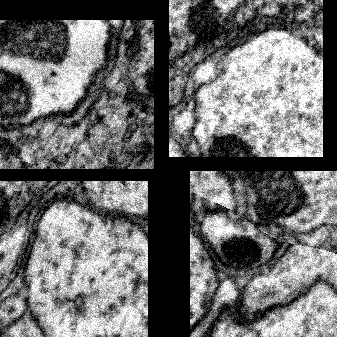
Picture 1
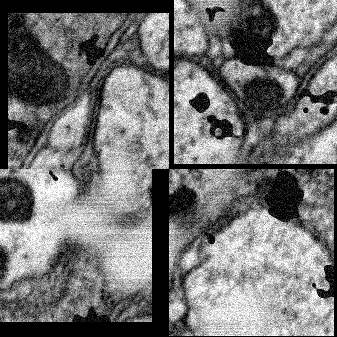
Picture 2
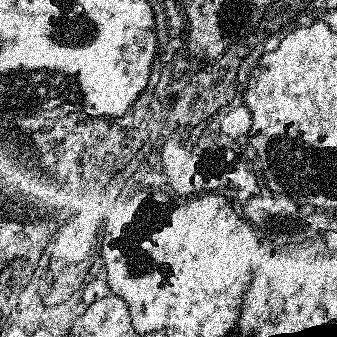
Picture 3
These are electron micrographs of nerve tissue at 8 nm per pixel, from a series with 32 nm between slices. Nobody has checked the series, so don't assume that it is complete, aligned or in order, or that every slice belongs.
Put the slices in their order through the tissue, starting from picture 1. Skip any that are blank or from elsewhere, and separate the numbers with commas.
1, 2, 3

